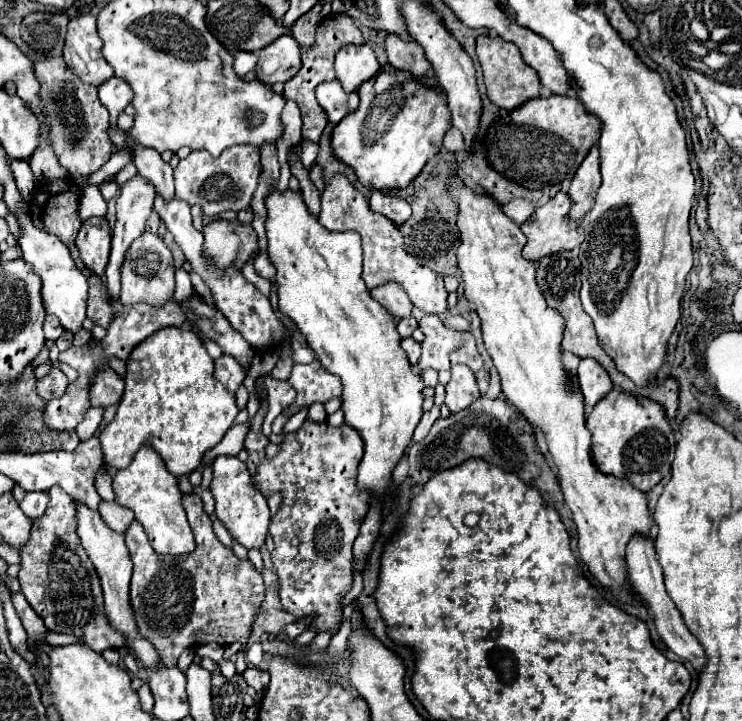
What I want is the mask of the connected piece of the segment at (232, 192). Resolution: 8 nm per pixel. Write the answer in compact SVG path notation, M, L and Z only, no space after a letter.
M234 145L226 149L218 159L212 159L206 151L192 151L174 169L176 195L188 205L200 205L208 217L224 211L238 213L250 209L250 201L258 187L260 173L262 173L260 149L252 145Z

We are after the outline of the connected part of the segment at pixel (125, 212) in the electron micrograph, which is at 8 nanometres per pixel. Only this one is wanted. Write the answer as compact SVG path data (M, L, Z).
M140 175L134 177L132 181L126 181L120 189L120 197L116 203L118 221L112 229L112 249L110 249L110 259L108 259L108 267L106 267L106 287L108 287L108 297L110 297L112 307L116 307L120 303L120 267L124 263L124 255L126 255L130 243L144 233L144 223L152 211L154 197L156 197L156 191L152 189L152 183L148 183Z

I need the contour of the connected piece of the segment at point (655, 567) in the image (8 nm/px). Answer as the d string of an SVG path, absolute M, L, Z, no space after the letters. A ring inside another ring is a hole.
M632 535L632 539L628 541L628 547L626 547L626 565L628 565L628 577L630 577L630 583L632 587L636 589L636 593L646 601L646 605L652 609L654 613L654 623L656 623L656 629L658 629L658 635L664 639L664 643L682 659L688 659L696 671L700 671L700 667L706 663L706 657L704 657L704 651L702 647L698 645L698 641L690 635L690 631L686 629L684 621L682 621L682 615L680 611L676 609L676 605L672 603L672 599L668 597L666 589L664 589L664 579L662 579L662 567L658 563L658 557L656 557L656 547L654 547L654 541L650 535Z

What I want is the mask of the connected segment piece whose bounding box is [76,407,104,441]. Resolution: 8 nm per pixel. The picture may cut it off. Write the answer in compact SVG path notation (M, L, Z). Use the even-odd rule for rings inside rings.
M96 407L88 409L88 413L84 415L82 423L76 427L76 433L78 433L78 437L82 441L88 441L96 433L96 429L98 429L98 425L102 421L102 413L104 413L104 409L100 409L100 407L98 409Z

